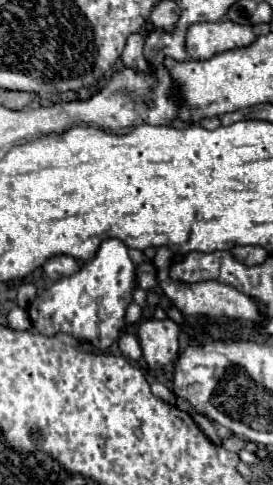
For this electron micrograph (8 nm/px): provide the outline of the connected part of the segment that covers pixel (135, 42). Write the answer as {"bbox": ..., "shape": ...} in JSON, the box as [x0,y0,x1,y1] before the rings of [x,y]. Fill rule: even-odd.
{"bbox":[120,33,152,73],"shape":[[[140,33],[130,35],[128,37],[128,43],[126,43],[124,51],[122,51],[122,57],[120,57],[122,65],[128,67],[128,69],[134,69],[134,71],[150,73],[152,69],[150,69],[150,63],[144,59],[142,49],[144,49],[144,37]]]}

